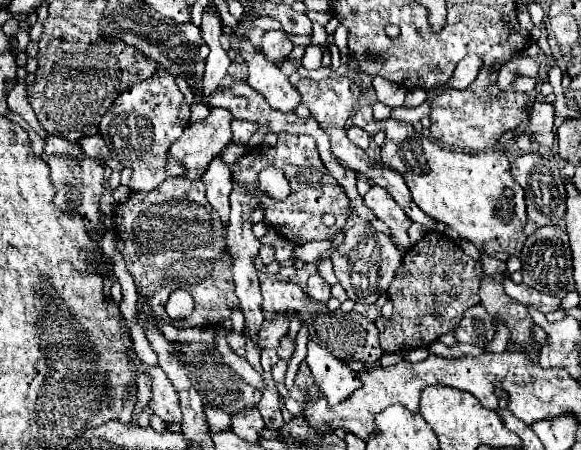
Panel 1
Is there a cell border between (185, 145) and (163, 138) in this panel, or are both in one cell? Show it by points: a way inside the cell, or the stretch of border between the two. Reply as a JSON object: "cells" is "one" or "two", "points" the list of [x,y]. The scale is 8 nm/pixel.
{"cells":"two","points":[[184,178],[186,173],[185,166],[182,162],[170,158],[169,151],[171,145],[181,137],[185,127],[188,127],[190,123]]}

